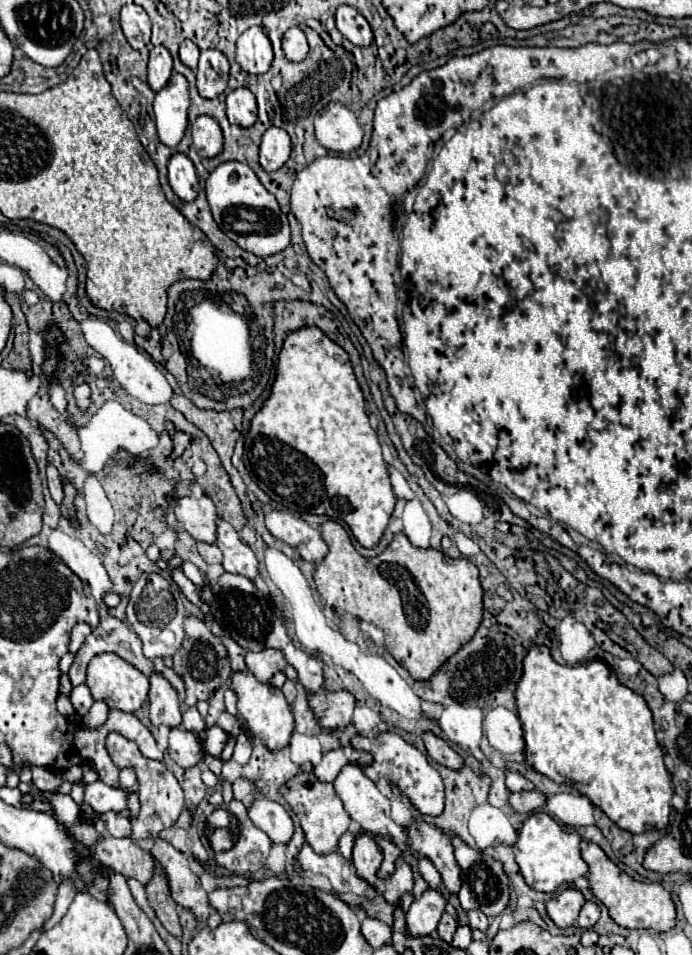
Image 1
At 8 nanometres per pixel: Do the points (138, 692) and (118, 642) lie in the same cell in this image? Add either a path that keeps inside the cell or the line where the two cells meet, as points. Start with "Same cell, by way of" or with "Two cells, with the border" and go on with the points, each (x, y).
Two cells, with the border (85, 683), (90, 660), (94, 656), (103, 653), (117, 654), (126, 662), (132, 663), (132, 666), (135, 666), (142, 674), (149, 677)

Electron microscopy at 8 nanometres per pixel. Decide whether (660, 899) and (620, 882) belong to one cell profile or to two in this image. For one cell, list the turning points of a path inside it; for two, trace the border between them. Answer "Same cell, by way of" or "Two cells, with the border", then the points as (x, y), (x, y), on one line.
Same cell, by way of (638, 888)

